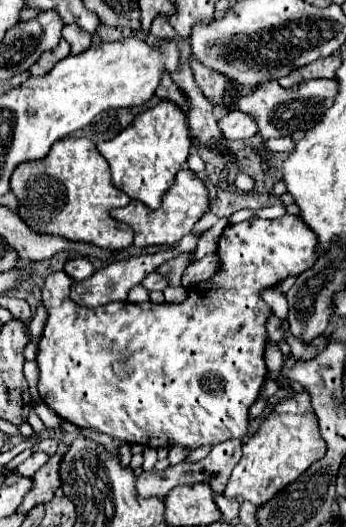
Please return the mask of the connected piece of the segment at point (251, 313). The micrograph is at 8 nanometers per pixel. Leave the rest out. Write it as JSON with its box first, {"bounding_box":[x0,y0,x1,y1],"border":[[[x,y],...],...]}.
{"bounding_box":[37,214,317,450],"border":[[[285,214],[281,218],[275,218],[275,220],[245,220],[241,224],[227,226],[223,230],[221,238],[219,238],[219,248],[217,248],[221,268],[217,270],[217,274],[209,282],[203,282],[203,284],[197,284],[197,286],[189,288],[189,296],[181,304],[109,302],[109,304],[91,308],[91,310],[89,308],[79,308],[69,300],[69,286],[73,284],[73,279],[69,278],[65,272],[49,274],[45,278],[45,286],[43,286],[43,302],[49,310],[49,318],[47,318],[45,330],[41,334],[39,352],[37,352],[37,366],[39,366],[39,372],[41,372],[39,374],[39,396],[41,396],[41,400],[51,410],[55,410],[63,420],[67,420],[67,422],[71,422],[79,428],[99,430],[99,432],[103,432],[111,438],[123,440],[127,444],[143,444],[143,446],[151,446],[151,448],[183,446],[183,448],[195,450],[199,446],[215,446],[215,444],[231,440],[231,438],[247,436],[249,408],[257,400],[259,390],[265,382],[265,374],[267,374],[263,352],[265,352],[265,342],[267,342],[265,320],[271,314],[271,310],[259,298],[259,294],[261,294],[261,290],[279,284],[287,276],[299,276],[305,268],[311,268],[313,262],[315,262],[315,244],[317,244],[315,234],[301,222],[301,218],[289,216],[289,214]]]}

